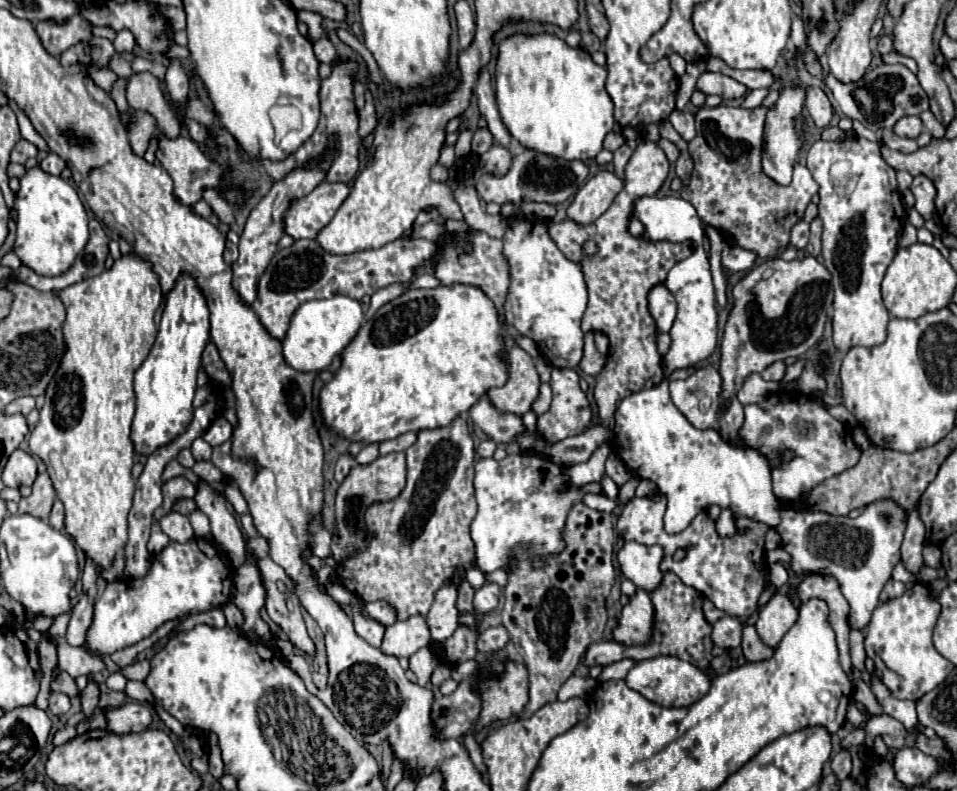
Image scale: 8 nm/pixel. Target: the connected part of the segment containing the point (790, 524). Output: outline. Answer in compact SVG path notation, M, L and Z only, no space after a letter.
M892 499L870 503L856 519L810 509L780 509L780 523L776 525L776 531L782 535L782 549L792 557L790 569L796 577L820 573L832 575L840 583L842 595L850 603L850 629L866 627L872 611L880 605L878 595L890 579L894 565L900 561L904 529L904 509Z

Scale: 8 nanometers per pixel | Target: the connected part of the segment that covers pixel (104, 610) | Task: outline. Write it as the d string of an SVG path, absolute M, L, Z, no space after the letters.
M200 537L188 543L172 541L164 551L154 555L146 577L130 583L112 581L106 585L102 597L94 603L94 619L86 631L84 649L92 655L112 655L118 649L142 641L168 619L224 607L230 601L230 593L232 569L210 541Z

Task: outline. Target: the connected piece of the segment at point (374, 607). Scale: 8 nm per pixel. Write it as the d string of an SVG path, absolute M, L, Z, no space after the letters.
M372 601L362 605L362 615L378 621L384 627L390 627L396 621L396 611L386 601Z

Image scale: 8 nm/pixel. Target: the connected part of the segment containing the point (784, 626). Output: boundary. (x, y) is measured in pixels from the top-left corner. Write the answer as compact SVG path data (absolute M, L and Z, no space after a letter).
M774 593L772 599L764 605L764 609L758 613L756 631L760 639L774 649L796 621L798 621L798 607L794 605L794 601Z

